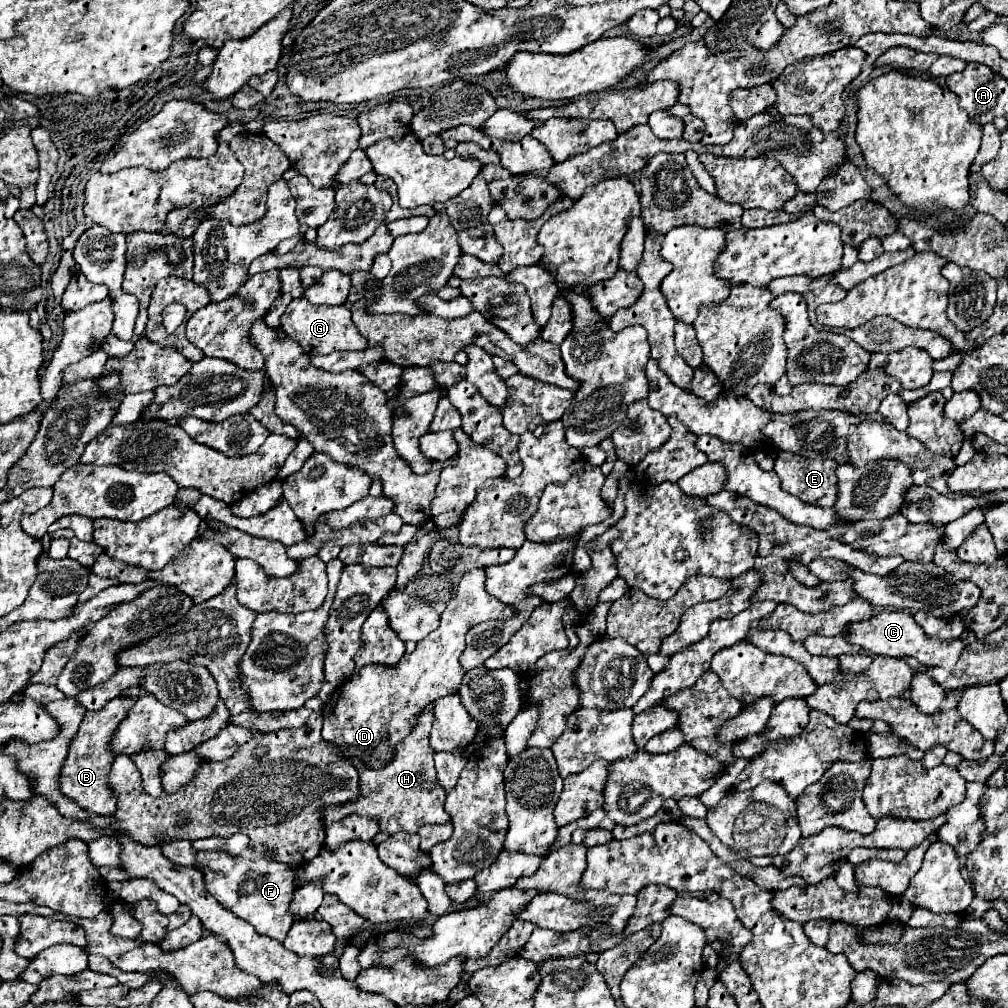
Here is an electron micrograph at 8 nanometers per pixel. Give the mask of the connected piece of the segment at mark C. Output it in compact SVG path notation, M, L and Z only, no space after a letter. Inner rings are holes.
M883 611L867 623L853 623L843 631L843 635L863 647L869 655L887 655L887 657L915 657L923 667L953 667L959 661L959 655L963 653L965 645L961 639L931 639L925 635L925 631L913 621L913 615L907 611Z

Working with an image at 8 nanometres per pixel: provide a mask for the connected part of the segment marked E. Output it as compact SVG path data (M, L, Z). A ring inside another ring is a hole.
M781 451L775 461L775 473L781 477L783 491L815 503L833 507L837 501L837 475L833 459L809 459Z

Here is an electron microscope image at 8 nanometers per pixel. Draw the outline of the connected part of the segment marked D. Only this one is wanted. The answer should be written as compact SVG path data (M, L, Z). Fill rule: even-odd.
M483 569L467 571L461 577L455 597L441 613L441 625L427 635L427 639L419 641L413 653L403 655L395 671L387 671L387 667L367 667L367 671L361 671L357 677L333 691L331 699L323 707L323 739L333 743L343 759L357 757L369 769L383 769L395 755L395 745L411 733L415 719L423 709L435 699L459 691L465 675L459 657L465 649L467 631L481 621L509 619L513 615L513 607L487 595ZM379 753L385 753L385 761L379 759Z

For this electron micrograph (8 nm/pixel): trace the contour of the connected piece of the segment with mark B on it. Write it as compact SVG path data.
M117 697L117 699L109 701L97 713L87 711L77 735L71 739L67 759L63 761L63 767L61 767L59 789L63 791L63 795L73 799L79 807L83 807L89 813L113 815L113 811L115 811L115 797L111 795L111 789L107 787L107 775L109 775L111 757L113 757L109 751L109 743L111 743L111 735L115 733L117 725L123 721L123 717L131 709L131 705L135 705L135 699Z

